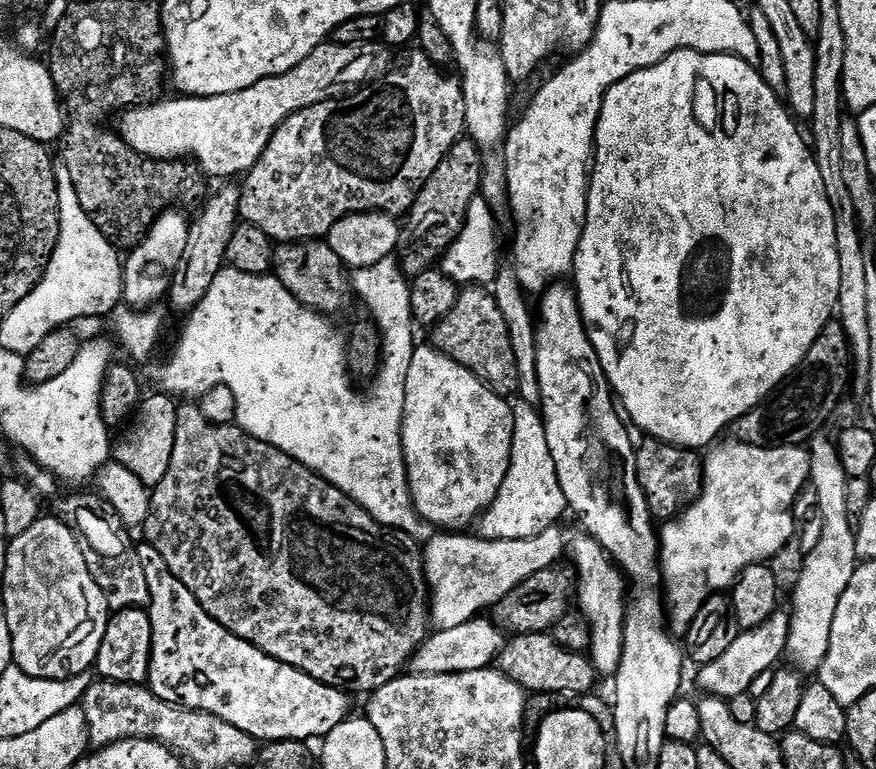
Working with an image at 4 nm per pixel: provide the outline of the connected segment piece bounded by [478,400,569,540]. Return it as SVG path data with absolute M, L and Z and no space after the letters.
M520 400L512 404L512 417L512 466L508 469L492 507L479 517L478 534L483 540L534 538L542 534L542 530L559 525L564 512L569 511L566 494L562 494L558 482L558 470L550 454L550 442L546 442L546 426L541 409Z

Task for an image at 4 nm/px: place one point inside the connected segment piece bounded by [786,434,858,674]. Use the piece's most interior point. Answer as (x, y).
(828, 566)

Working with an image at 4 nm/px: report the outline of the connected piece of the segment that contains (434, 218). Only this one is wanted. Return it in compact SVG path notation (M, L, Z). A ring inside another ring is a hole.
M461 138L444 155L438 170L430 174L400 229L398 263L405 277L413 278L431 269L441 259L445 249L456 240L468 207L477 199L483 169L480 149L473 140Z

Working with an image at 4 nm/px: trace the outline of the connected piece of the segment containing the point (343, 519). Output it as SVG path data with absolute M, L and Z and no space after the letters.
M184 402L177 407L174 455L170 458L170 470L166 470L166 478L162 478L162 482L158 482L158 486L151 489L150 495L152 505L148 511L146 522L142 525L142 533L144 532L143 539L150 546L154 546L154 550L158 550L158 554L162 554L162 558L166 558L166 566L172 571L174 578L178 578L178 582L182 582L182 586L186 586L186 590L190 590L190 594L194 594L194 598L198 598L202 610L206 610L206 614L210 614L210 618L214 618L222 627L230 630L230 634L234 634L238 638L250 642L255 648L262 650L270 658L274 658L283 664L294 666L299 672L310 674L310 678L314 678L331 688L339 688L349 694L355 694L355 692L371 694L377 692L382 686L386 686L391 680L401 675L405 671L406 665L411 661L412 656L424 645L425 640L428 639L430 635L430 593L428 590L428 580L424 577L424 554L421 541L416 540L410 534L406 534L400 528L385 528L365 508L358 506L358 502L354 502L342 490L338 490L338 486L326 482L326 478L322 478L317 472L311 472L305 464L298 462L290 454L286 454L282 450L278 450L274 446L270 446L266 442L262 442L258 438L246 434L236 424L215 424L214 422L210 422L202 414L199 403Z

